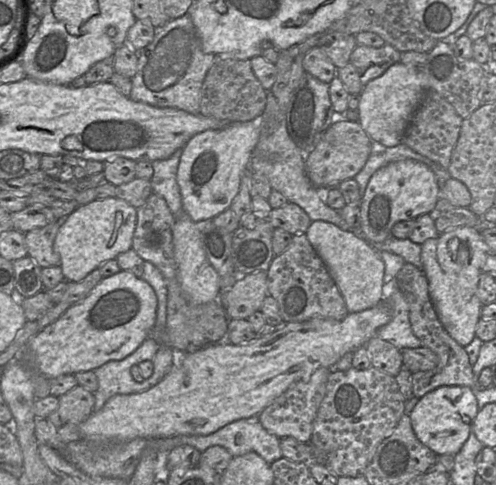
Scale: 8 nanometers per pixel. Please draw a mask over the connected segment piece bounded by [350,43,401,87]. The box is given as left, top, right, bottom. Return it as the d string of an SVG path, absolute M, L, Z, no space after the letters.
M385 43L375 48L357 45L350 56L350 63L357 69L364 87L369 81L381 76L391 65L400 62L401 52Z

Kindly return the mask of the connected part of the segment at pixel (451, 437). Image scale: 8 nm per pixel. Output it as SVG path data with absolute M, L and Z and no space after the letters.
M441 386L421 397L410 419L417 438L437 455L456 455L469 437L479 412L473 389L467 386Z

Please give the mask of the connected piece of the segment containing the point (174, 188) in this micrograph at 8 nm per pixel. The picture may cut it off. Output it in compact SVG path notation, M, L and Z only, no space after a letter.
M178 149L167 159L151 162L154 169L151 179L153 191L165 199L176 218L184 213L180 187L177 182L182 150Z

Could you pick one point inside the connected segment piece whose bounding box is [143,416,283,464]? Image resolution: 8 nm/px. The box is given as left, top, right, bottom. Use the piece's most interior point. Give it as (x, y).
(242, 436)

